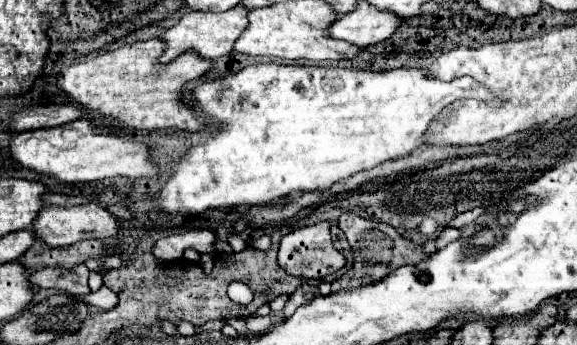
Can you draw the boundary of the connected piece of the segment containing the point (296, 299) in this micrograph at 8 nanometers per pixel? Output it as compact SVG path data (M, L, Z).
M305 291L305 293L293 293L291 297L289 297L289 301L287 301L287 305L285 305L285 309L283 309L283 315L285 315L285 319L289 319L289 315L293 315L293 311L299 307L299 305L303 305L303 303L307 303L307 301L311 301L313 297L319 297L321 293L317 293L317 291Z

